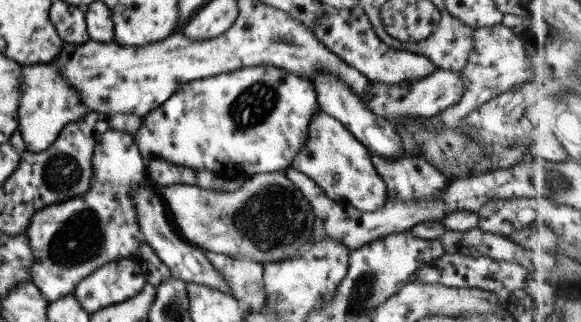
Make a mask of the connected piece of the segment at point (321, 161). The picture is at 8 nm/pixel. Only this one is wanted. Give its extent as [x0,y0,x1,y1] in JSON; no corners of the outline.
[291,110,387,212]

